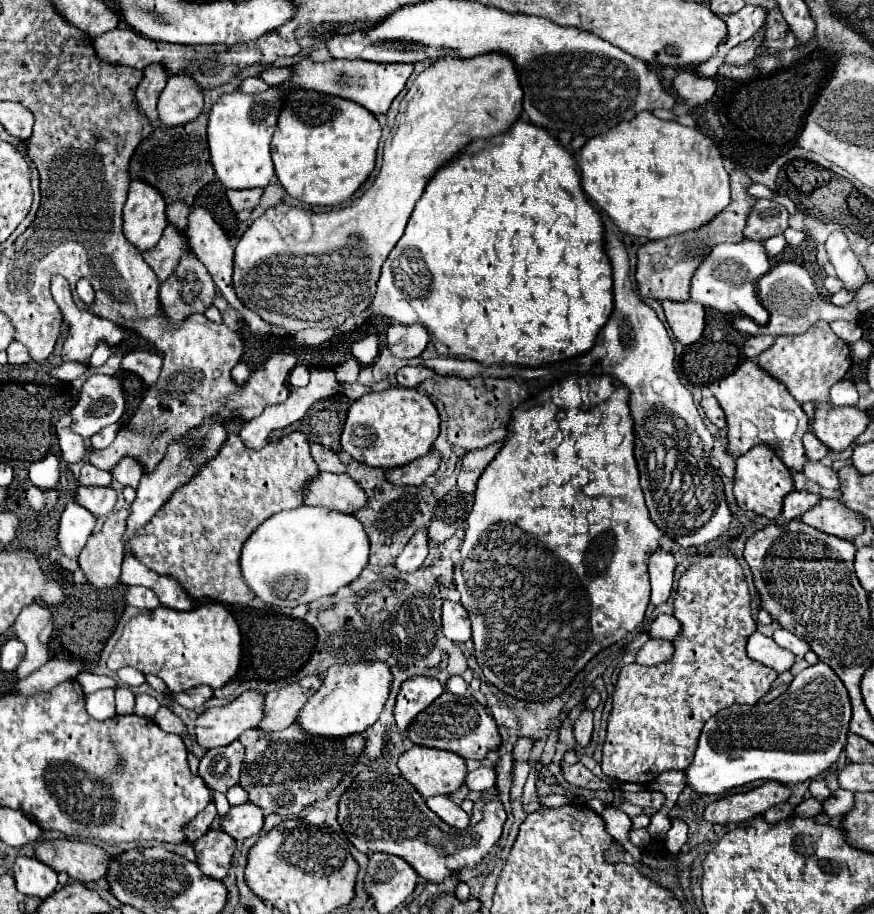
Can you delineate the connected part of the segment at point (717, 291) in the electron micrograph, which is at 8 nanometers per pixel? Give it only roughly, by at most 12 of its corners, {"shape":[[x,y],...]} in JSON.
{"shape":[[762,242],[716,244],[690,298],[768,322],[754,282],[770,270]]}

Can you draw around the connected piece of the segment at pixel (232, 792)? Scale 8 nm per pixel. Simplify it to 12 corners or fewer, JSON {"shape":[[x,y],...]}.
{"shape":[[236,784],[226,792],[228,802],[244,804],[248,794],[244,794],[242,786]]}

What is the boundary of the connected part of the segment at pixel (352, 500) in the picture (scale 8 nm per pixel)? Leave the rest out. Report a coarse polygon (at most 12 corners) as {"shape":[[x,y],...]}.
{"shape":[[320,472],[304,504],[352,514],[364,490],[346,474]]}

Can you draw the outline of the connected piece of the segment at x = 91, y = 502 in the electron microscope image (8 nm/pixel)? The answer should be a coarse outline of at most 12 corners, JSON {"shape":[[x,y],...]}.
{"shape":[[84,488],[76,502],[94,516],[108,516],[116,504],[112,488]]}

